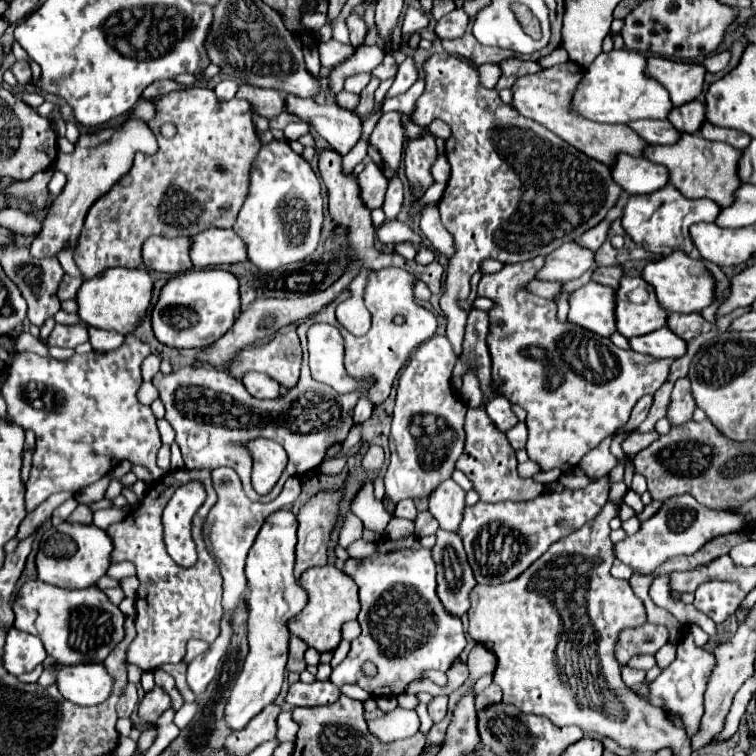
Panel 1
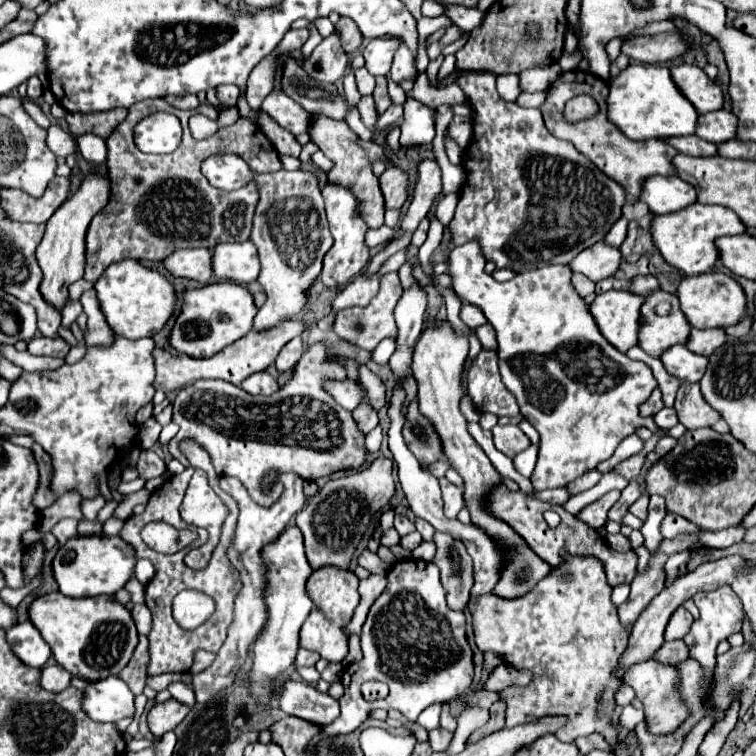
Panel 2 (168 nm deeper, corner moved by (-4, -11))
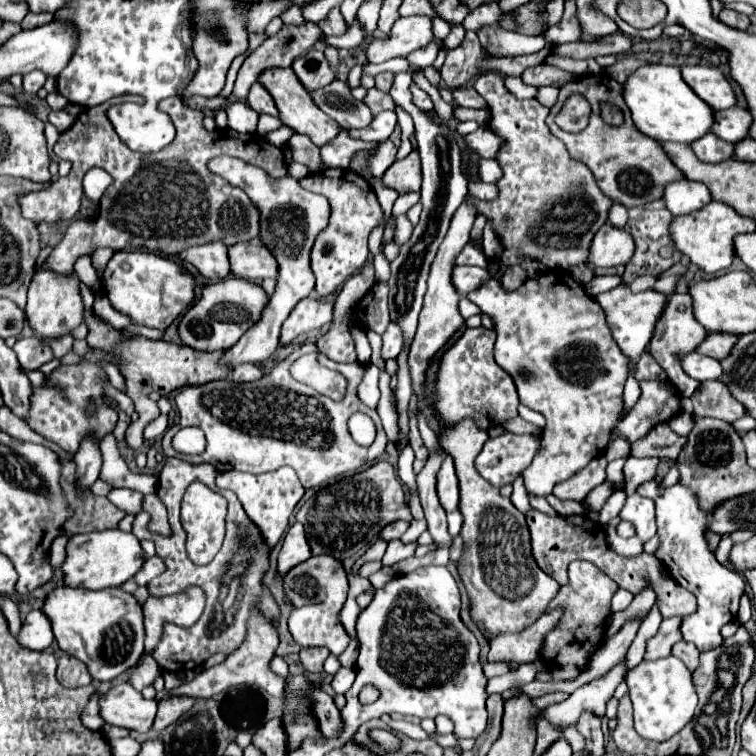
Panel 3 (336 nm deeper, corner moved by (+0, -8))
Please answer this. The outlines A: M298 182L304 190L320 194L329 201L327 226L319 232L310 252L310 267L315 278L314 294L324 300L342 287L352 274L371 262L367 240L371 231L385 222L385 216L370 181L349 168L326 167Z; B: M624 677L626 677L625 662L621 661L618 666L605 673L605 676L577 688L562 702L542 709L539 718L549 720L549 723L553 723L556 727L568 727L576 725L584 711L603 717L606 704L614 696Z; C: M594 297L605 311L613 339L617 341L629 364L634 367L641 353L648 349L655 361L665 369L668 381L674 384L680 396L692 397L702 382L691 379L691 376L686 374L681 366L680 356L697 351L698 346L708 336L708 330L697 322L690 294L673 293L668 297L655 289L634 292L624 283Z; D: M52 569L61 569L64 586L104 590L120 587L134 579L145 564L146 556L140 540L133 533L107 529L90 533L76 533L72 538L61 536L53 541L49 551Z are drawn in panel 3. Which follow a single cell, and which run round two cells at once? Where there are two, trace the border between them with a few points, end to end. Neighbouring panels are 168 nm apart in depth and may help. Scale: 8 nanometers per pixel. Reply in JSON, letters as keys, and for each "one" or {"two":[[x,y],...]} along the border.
{"A":"one","B":"one","C":{"two":[[668,297],[664,310],[653,326],[653,333],[650,337],[648,348]]},"D":{"two":[[68,539],[65,547],[65,559],[61,568]]}}

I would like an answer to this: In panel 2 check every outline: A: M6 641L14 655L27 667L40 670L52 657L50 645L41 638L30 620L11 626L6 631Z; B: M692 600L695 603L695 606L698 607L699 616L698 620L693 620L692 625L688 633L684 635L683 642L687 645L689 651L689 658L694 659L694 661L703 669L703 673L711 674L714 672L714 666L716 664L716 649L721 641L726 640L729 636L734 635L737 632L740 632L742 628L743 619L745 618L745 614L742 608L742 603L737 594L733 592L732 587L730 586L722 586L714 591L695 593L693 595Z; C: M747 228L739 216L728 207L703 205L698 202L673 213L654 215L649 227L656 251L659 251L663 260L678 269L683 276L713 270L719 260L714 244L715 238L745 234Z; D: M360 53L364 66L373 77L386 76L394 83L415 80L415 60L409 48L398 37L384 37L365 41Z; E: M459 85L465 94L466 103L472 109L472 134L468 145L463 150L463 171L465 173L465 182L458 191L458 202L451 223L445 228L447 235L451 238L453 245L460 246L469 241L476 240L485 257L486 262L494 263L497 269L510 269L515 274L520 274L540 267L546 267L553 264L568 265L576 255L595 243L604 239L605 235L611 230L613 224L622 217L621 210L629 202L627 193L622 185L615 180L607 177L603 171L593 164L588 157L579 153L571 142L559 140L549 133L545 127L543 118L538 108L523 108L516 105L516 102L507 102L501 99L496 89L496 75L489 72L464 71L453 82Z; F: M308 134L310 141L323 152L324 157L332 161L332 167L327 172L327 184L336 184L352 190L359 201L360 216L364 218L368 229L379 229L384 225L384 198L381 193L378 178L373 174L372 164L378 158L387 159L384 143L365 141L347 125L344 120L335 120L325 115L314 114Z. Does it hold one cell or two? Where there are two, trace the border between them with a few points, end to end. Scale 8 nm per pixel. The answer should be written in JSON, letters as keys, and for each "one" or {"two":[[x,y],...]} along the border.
{"A":"one","B":"one","C":"one","D":{"two":[[399,39],[393,52],[389,76]]},"E":"one","F":"one"}

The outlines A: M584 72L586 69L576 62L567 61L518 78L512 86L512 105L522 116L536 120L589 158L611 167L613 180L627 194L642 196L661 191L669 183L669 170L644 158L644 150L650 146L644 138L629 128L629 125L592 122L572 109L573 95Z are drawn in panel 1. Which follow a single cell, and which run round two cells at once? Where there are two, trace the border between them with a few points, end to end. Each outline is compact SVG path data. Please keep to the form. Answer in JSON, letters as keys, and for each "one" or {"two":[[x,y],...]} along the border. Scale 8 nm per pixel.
{"A":{"two":[[643,157],[621,153],[616,158],[614,164],[610,166]]}}

